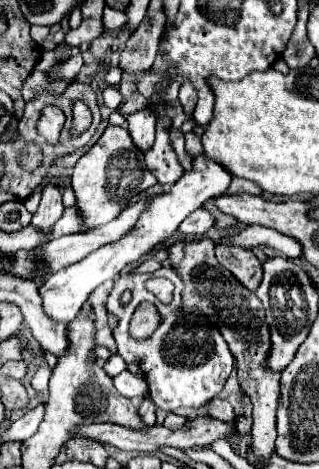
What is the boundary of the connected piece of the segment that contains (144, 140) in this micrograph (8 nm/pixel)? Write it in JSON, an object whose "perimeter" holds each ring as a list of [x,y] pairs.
{"perimeter":[[[151,109],[135,111],[127,117],[127,131],[133,143],[145,153],[155,143],[155,115]]]}

